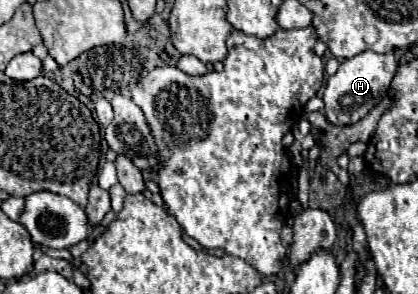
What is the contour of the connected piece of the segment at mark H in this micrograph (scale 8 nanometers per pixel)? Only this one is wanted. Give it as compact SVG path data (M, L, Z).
M365 50L353 58L343 60L339 70L329 78L325 92L323 92L325 118L337 126L347 126L347 124L359 122L373 106L379 104L383 94L389 90L395 72L397 72L397 60L395 60L393 52L377 54L377 52Z

